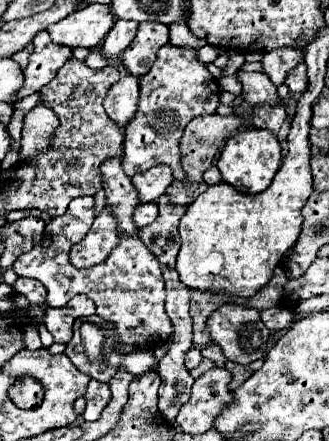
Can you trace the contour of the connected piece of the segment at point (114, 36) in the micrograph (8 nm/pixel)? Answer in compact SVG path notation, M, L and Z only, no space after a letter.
M117 20L113 24L113 28L109 30L105 42L103 42L103 48L101 52L107 56L107 58L117 58L129 44L131 40L135 38L135 32L137 32L137 22L129 22L129 20Z

